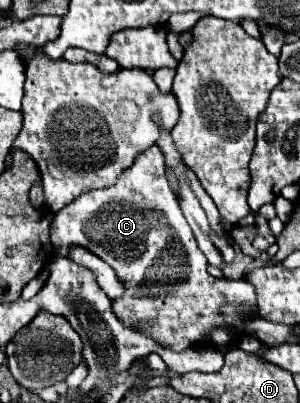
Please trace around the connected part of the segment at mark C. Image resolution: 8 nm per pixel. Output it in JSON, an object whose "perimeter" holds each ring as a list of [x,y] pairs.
{"perimeter":[[[157,146],[141,152],[141,156],[137,156],[137,160],[133,162],[133,168],[125,170],[117,178],[117,184],[103,190],[85,192],[77,196],[75,202],[69,202],[65,208],[57,210],[53,218],[51,240],[57,256],[67,258],[73,246],[81,246],[105,260],[125,282],[123,298],[113,302],[117,318],[125,326],[141,324],[139,332],[159,340],[173,352],[203,344],[203,336],[215,326],[223,326],[231,334],[237,334],[237,326],[243,324],[243,320],[257,316],[255,290],[249,282],[217,280],[207,274],[207,260],[197,248],[193,232],[165,178],[165,158]]]}

